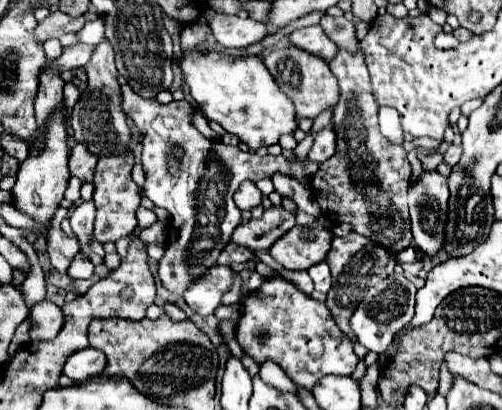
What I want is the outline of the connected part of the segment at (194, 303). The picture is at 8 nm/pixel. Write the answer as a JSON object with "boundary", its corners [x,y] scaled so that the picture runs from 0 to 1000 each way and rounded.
{"boundary":[[[424,646],[396,685],[388,685],[365,720],[373,744],[396,768],[420,768],[436,744],[444,720],[464,700],[468,661],[460,651]]]}

